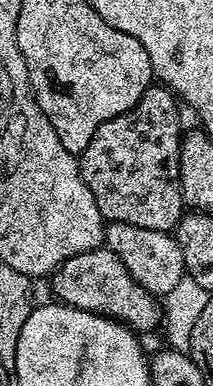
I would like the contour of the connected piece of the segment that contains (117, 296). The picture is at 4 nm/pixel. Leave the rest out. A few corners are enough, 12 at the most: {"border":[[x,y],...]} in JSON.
{"border":[[107,247],[57,267],[57,302],[140,335],[162,305]]}

